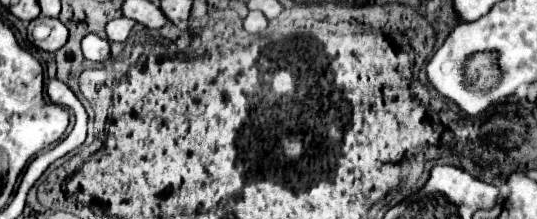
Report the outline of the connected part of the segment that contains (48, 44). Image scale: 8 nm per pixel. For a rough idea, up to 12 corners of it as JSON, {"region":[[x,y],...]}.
{"region":[[40,16],[38,22],[52,28],[38,48],[56,52],[68,40],[68,28],[58,18]]}

